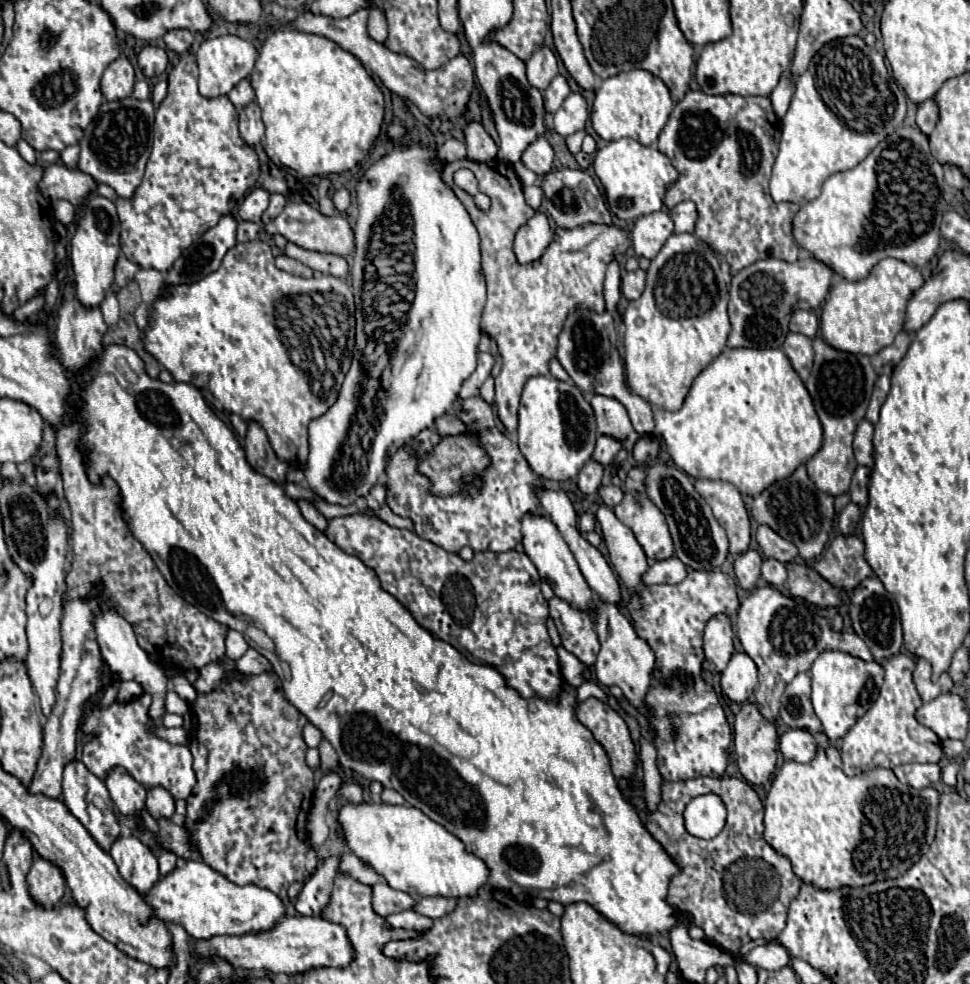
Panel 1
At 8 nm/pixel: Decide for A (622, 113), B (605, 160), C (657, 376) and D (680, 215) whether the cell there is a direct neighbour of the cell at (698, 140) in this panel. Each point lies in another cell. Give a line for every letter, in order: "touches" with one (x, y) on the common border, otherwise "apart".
A: touches (665, 123)
B: touches (675, 170)
C: touches (714, 250)
D: touches (695, 206)

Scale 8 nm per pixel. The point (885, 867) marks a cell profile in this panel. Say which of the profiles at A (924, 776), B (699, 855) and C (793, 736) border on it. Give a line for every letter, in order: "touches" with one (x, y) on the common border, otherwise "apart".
A: touches (908, 784)
B: touches (773, 847)
C: touches (801, 762)

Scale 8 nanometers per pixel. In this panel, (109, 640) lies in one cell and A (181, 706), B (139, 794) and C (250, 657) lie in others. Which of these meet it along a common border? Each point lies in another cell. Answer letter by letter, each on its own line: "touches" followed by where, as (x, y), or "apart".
A: touches (166, 697)
B: apart
C: apart

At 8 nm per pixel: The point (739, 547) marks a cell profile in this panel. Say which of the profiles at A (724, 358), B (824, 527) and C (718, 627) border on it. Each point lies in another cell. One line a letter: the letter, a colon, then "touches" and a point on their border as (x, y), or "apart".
A: touches (725, 482)
B: touches (749, 514)
C: apart

